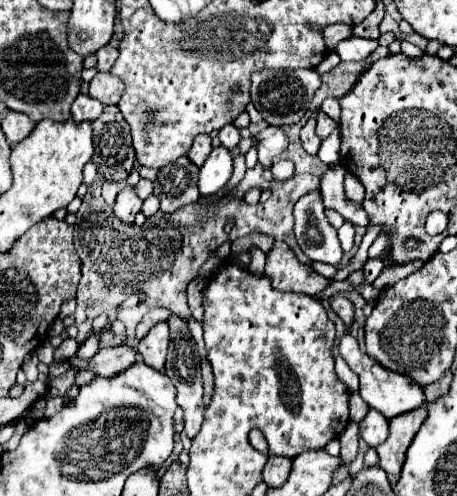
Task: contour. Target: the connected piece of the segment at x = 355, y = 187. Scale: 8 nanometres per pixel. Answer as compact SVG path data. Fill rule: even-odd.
M349 172L345 174L345 194L349 200L361 204L363 202L363 194L365 194L365 188L359 184L359 180L355 180L355 176L351 176Z

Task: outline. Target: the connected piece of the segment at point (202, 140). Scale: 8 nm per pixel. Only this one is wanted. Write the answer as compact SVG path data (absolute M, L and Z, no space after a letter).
M199 134L195 140L193 140L193 146L191 146L191 150L189 150L189 160L195 164L195 166L201 166L205 160L207 160L207 156L211 154L211 136L207 136L207 134Z

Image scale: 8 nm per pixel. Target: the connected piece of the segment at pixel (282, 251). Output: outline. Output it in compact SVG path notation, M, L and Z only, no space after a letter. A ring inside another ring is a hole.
M275 242L267 254L265 274L273 280L273 288L289 292L305 292L317 296L333 284L333 280L317 274L309 264L299 262L285 242Z

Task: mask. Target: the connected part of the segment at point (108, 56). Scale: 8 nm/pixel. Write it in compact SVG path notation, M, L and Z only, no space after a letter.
M105 46L105 48L101 48L99 52L97 52L97 68L99 68L99 72L105 72L105 70L109 70L111 66L113 66L113 62L117 60L117 48L111 48L111 46Z

